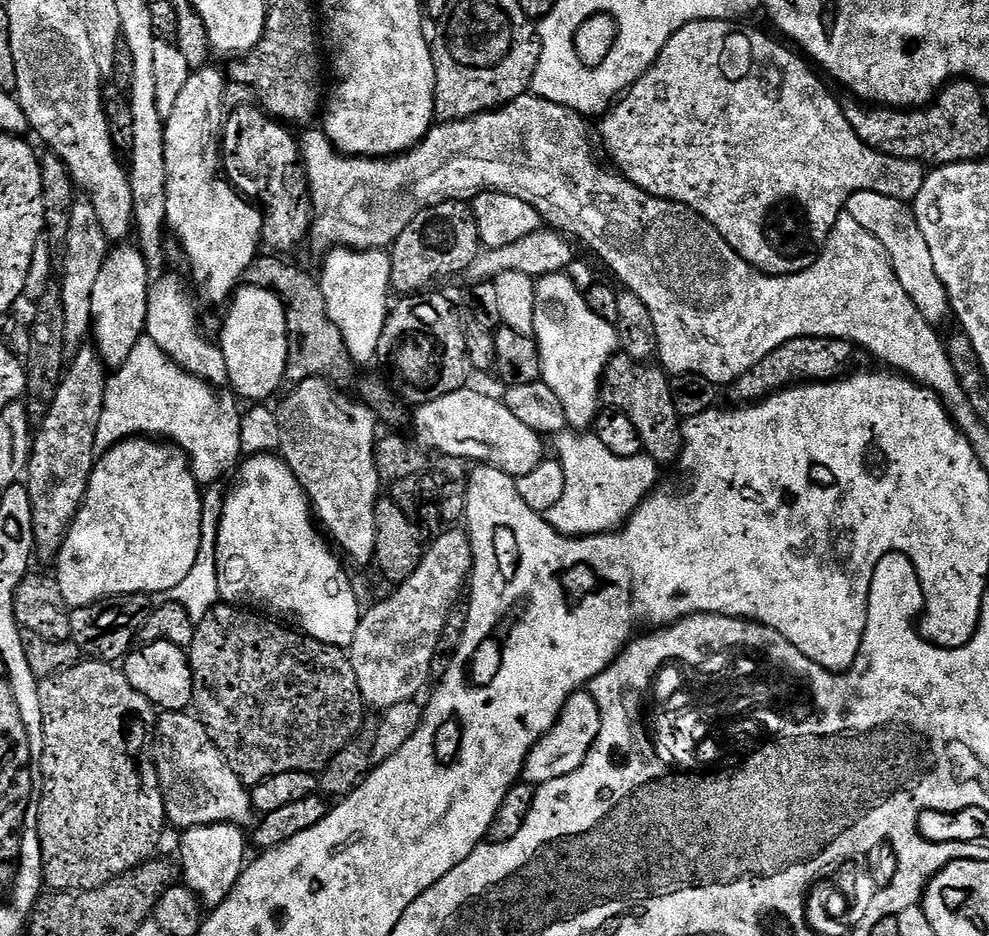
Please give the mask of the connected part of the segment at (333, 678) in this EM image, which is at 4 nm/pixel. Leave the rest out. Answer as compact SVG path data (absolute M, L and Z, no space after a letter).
M220 606L199 621L196 637L192 646L187 649L188 661L192 663L192 670L198 685L194 700L198 708L200 704L199 719L203 720L210 738L216 743L218 750L222 750L231 761L232 768L245 786L255 786L261 784L263 780L269 780L272 776L286 774L287 772L319 774L327 768L329 762L342 749L348 747L361 735L362 729L365 727L363 724L366 705L358 686L358 674L354 674L351 655L343 648L336 648L326 642L318 642L313 636L305 636L295 627L287 626L288 628L283 628L282 625L275 624L275 622L280 623L267 615L257 614L252 610L241 610L236 606Z

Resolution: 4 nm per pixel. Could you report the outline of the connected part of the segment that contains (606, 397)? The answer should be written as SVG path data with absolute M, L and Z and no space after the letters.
M623 354L613 356L602 381L602 400L605 405L613 404L619 415L634 424L641 436L643 451L658 466L675 465L684 449L682 417L674 410L672 380L659 367L635 360Z

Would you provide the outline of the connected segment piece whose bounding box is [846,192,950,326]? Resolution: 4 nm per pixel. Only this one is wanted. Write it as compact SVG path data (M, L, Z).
M859 192L848 200L846 209L850 218L854 218L882 246L886 246L886 254L894 266L894 274L898 274L898 282L902 282L902 290L910 294L914 306L933 326L940 326L944 319L949 319L950 305L946 286L942 286L942 278L938 278L938 270L934 270L934 258L930 254L930 246L926 246L926 238L922 238L922 230L918 230L916 213L903 200L886 198L886 194Z

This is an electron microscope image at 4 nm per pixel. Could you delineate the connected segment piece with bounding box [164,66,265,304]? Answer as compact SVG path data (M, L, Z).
M205 66L193 71L188 77L174 114L166 118L165 158L168 175L168 221L167 227L180 239L182 247L188 251L188 260L192 263L192 276L204 287L204 292L220 304L235 293L240 280L258 259L262 248L265 217L259 207L251 208L249 201L238 194L231 183L220 177L220 123L224 120L224 76L213 66Z

